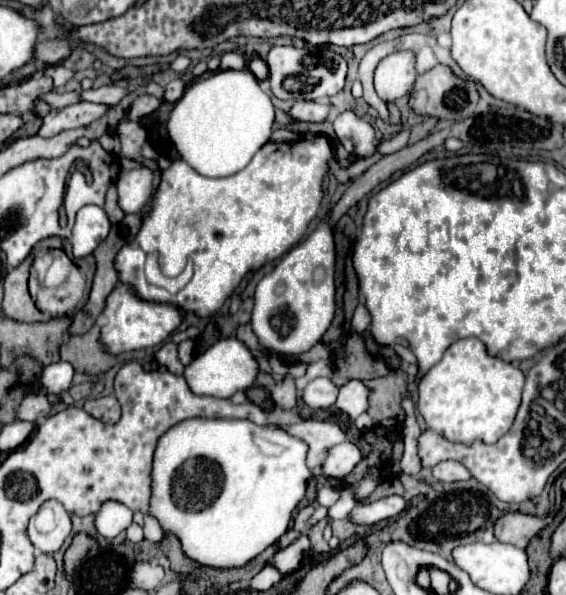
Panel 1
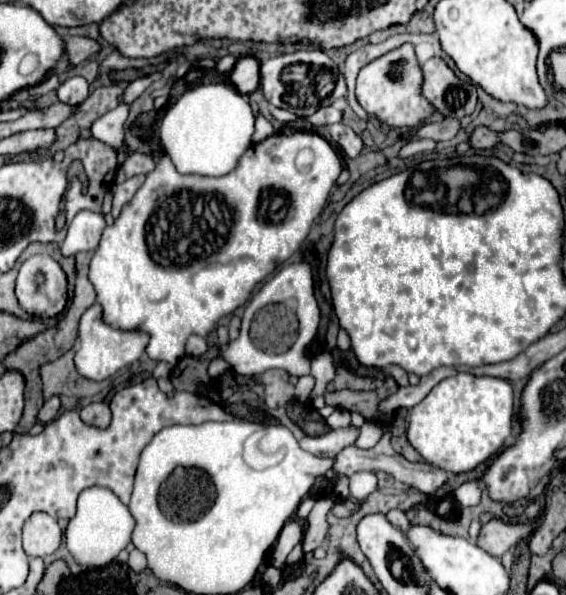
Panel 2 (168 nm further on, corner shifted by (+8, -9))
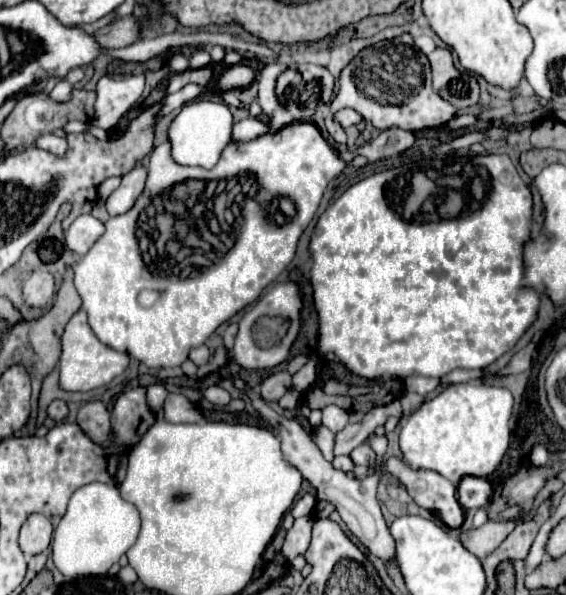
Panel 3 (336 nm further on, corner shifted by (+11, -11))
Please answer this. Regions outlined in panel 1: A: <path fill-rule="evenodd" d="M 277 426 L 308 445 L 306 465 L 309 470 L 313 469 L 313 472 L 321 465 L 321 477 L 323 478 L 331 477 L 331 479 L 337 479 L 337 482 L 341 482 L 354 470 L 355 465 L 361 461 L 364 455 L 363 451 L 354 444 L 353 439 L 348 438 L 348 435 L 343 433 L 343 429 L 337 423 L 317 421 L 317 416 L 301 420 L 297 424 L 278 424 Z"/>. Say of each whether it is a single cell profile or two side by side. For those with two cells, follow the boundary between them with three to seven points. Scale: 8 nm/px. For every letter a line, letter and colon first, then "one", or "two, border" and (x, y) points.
A: two, border (347, 438), (342, 442), (333, 444), (325, 452), (320, 462), (321, 464)

